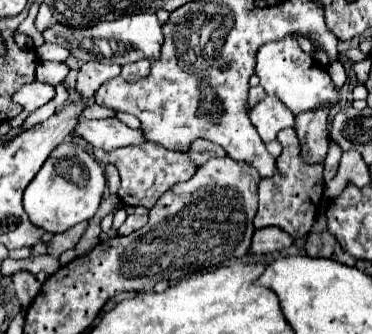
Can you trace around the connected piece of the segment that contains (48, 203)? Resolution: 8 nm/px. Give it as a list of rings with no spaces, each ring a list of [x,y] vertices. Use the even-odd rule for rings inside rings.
[[[63,142],[45,160],[39,174],[23,194],[23,206],[35,226],[59,234],[79,222],[87,222],[99,210],[105,190],[105,172],[101,164],[73,142]]]

